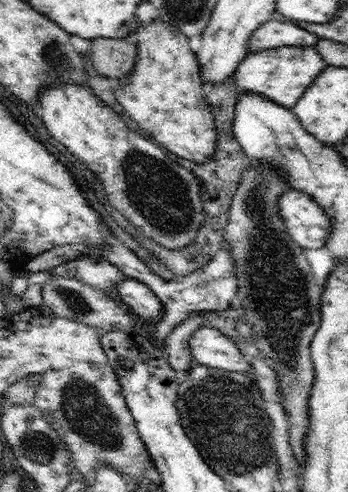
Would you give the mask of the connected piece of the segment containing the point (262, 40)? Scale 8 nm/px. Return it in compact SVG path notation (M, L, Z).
M268 20L260 25L250 38L250 48L248 53L256 53L256 51L264 51L264 49L274 49L286 47L288 45L316 45L319 37L310 33L304 27L296 25L290 21Z

